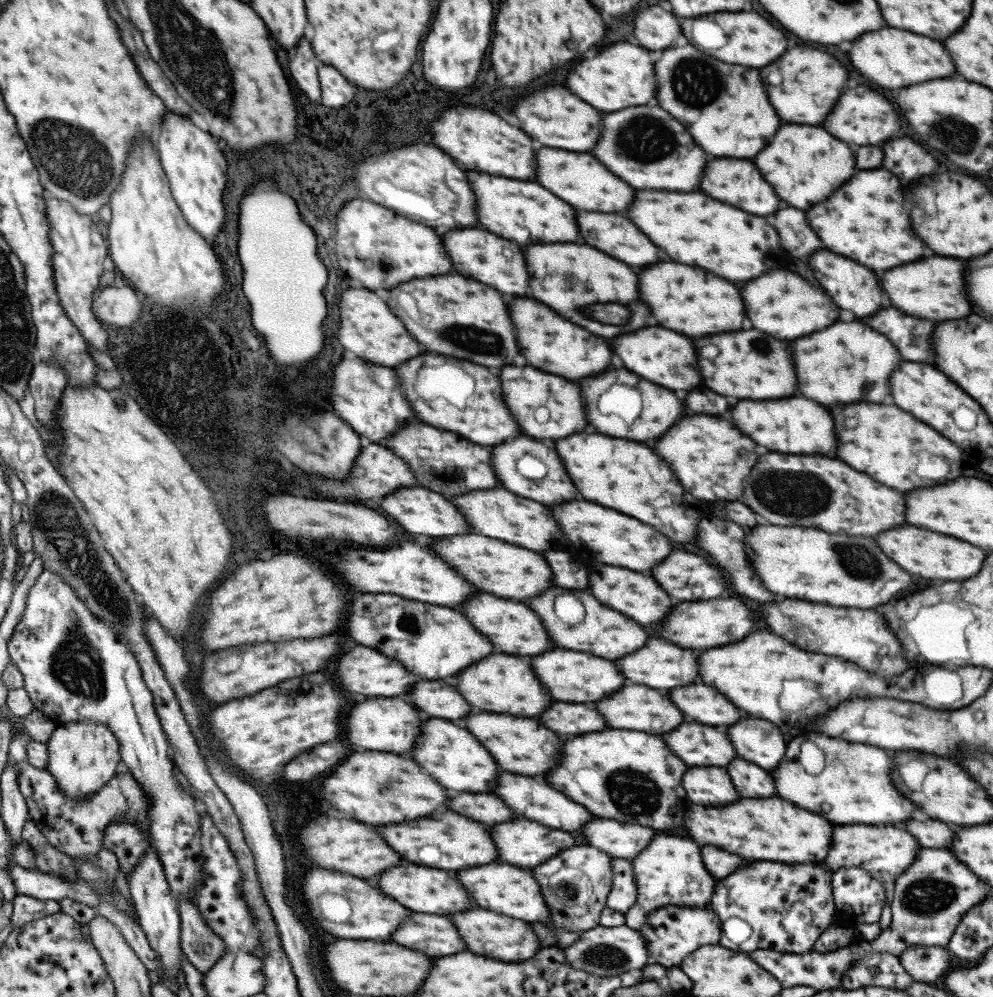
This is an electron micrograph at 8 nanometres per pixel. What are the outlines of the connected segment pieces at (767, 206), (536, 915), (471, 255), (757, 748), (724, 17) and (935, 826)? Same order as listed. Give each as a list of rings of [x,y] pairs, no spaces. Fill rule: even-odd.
[[[713,158],[703,168],[703,178],[699,180],[699,190],[723,204],[735,206],[739,210],[745,210],[755,216],[767,216],[777,210],[777,196],[771,190],[771,186],[761,178],[761,174],[755,170],[755,166],[747,160],[737,158]]]
[[[487,864],[487,866],[475,866],[471,870],[459,870],[455,872],[455,878],[459,878],[459,884],[467,890],[467,894],[471,896],[471,900],[485,910],[497,912],[509,918],[517,918],[517,920],[527,923],[550,923],[550,914],[542,899],[539,886],[535,884],[533,876],[521,868],[509,866],[509,864]]]
[[[475,228],[449,230],[441,238],[447,250],[447,256],[451,260],[451,266],[459,274],[473,278],[481,284],[487,284],[505,294],[515,294],[515,296],[527,294],[527,270],[525,270],[521,250],[517,244],[511,244],[499,236],[493,236],[491,232],[475,230]]]
[[[746,715],[741,717],[741,722],[735,722],[735,726],[727,726],[725,734],[739,758],[763,770],[773,770],[777,766],[788,741],[772,722]]]
[[[719,12],[719,14],[705,16],[705,20],[715,22],[727,38],[725,44],[721,46],[721,50],[709,50],[709,54],[721,62],[749,66],[749,68],[761,68],[785,52],[787,42],[785,42],[783,32],[777,30],[775,26],[771,26],[763,16],[759,16],[755,12]]]
[[[907,820],[903,822],[903,830],[907,830],[923,848],[947,848],[951,842],[951,830],[937,820]]]

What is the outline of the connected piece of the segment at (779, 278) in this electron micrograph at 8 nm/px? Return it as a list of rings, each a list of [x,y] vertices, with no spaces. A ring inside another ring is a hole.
[[[773,270],[763,274],[755,280],[749,280],[741,286],[741,298],[745,306],[745,318],[749,320],[751,328],[771,334],[779,340],[795,340],[799,336],[817,332],[837,320],[837,308],[831,304],[823,288],[819,284],[809,284],[797,274]]]

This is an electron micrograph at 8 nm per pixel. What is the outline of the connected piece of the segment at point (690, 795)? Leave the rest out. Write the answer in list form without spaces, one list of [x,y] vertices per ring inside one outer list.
[[[689,768],[681,778],[681,786],[687,800],[701,806],[723,806],[739,798],[723,768]]]

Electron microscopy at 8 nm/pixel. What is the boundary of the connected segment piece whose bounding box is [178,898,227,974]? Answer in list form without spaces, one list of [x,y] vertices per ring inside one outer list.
[[[182,898],[179,900],[178,909],[182,914],[184,954],[199,972],[205,974],[225,956],[226,942],[205,923],[203,915],[193,901]]]

